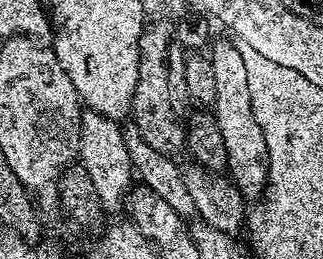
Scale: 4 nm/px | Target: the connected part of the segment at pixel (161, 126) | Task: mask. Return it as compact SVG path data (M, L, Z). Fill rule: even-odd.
M151 24L140 39L140 75L130 104L133 128L140 131L144 143L157 153L175 155L186 149L188 124L188 82L184 79L186 53L180 37L168 27Z

